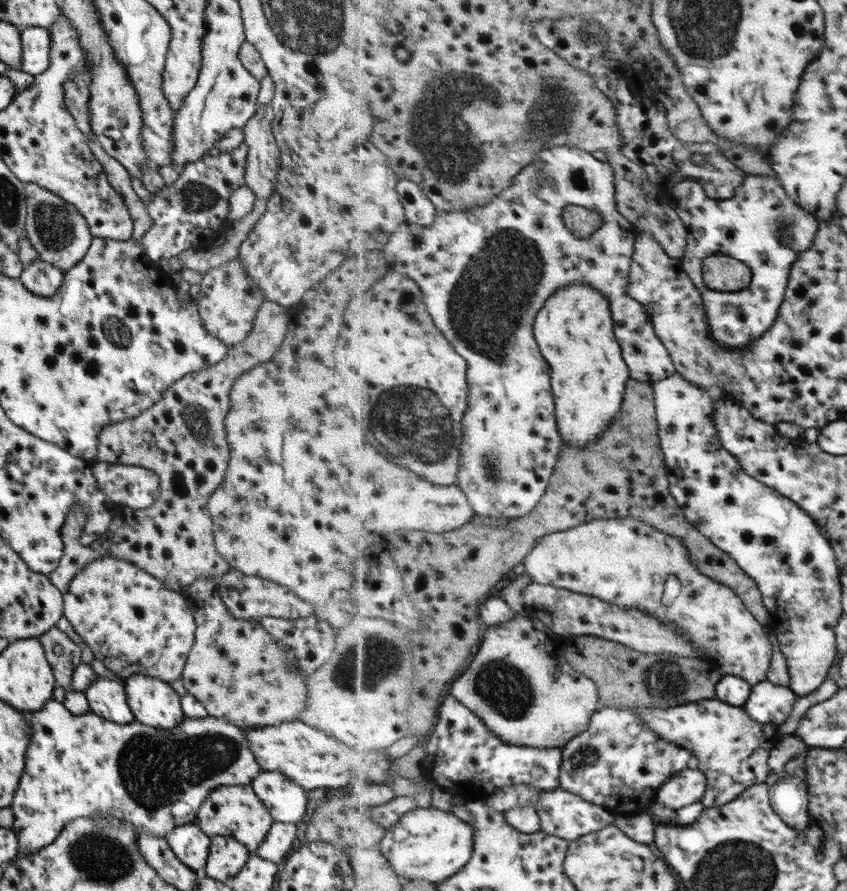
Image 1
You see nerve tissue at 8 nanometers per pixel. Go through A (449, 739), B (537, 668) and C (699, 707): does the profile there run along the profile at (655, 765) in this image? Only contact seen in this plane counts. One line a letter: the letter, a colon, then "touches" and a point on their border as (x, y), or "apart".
A: touches (561, 767)
B: touches (583, 731)
C: touches (658, 735)

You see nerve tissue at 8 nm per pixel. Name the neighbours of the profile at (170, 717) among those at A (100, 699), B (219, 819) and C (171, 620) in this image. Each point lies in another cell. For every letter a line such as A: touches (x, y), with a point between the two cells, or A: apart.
A: touches (126, 703)
B: apart
C: touches (148, 675)

